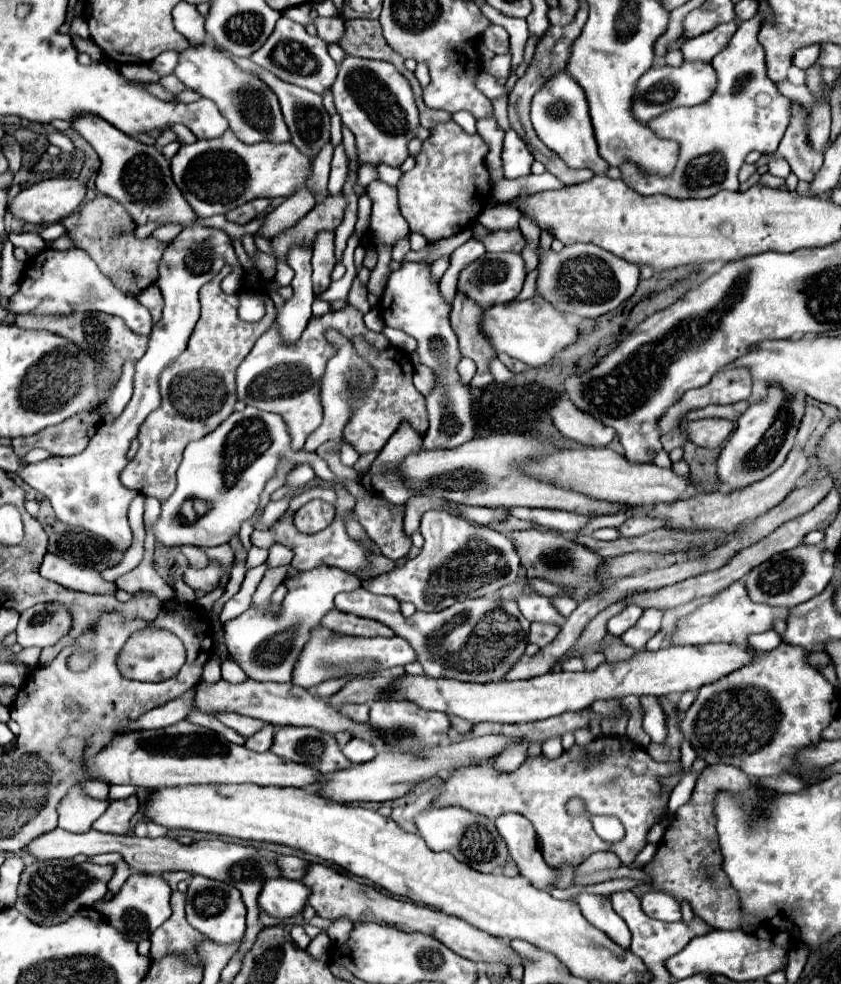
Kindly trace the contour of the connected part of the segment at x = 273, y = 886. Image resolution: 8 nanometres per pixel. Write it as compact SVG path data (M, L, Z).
M283 877L265 881L259 893L259 907L273 917L299 915L307 903L309 889L301 881L289 881Z

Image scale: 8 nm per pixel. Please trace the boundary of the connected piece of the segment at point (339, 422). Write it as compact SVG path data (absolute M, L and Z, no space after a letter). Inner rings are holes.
M329 329L329 331L325 333L325 337L327 337L327 341L329 341L337 351L335 351L335 355L329 359L327 369L325 369L325 373L323 373L323 377L321 377L321 385L319 385L319 403L321 403L321 407L323 407L323 421L321 421L321 425L307 437L305 447L303 447L305 451L315 451L321 443L325 443L325 441L329 441L329 439L337 439L337 437L343 435L343 429L345 429L345 425L347 425L347 421L349 421L349 415L351 415L351 399L349 399L349 395L347 395L347 391L345 391L345 387L347 387L347 375L351 373L351 367L355 367L355 369L359 369L359 371L363 373L363 383L371 383L371 381L373 381L373 377L371 377L371 367L367 365L367 361L363 361L361 357L357 357L357 353L353 351L351 343L349 343L339 331Z

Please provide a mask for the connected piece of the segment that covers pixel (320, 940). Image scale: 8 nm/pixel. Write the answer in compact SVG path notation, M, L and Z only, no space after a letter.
M321 931L307 947L307 953L311 953L311 957L315 957L319 961L329 961L329 949L331 949L331 939L329 939L327 931Z

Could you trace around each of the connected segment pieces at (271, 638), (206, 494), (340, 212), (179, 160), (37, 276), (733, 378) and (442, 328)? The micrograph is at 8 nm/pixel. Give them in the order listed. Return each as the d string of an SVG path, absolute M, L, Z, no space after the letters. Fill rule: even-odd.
M327 565L303 571L297 577L287 577L285 585L289 593L281 605L279 615L265 617L265 613L257 613L257 609L251 607L239 617L225 623L223 641L227 645L227 651L231 659L235 659L235 663L253 681L275 681L275 683L291 681L293 665L299 657L301 645L309 639L309 631L321 625L321 617L335 607L333 605L335 595L341 591L361 587L357 575Z
M245 407L243 411L229 415L225 423L207 433L207 437L187 445L183 463L177 471L177 489L165 503L161 503L161 515L151 525L157 543L165 547L213 547L229 543L229 539L239 533L241 523L257 511L259 495L269 477L273 477L273 471L277 471L277 465L283 457L289 457L295 463L309 463L315 469L315 475L325 481L333 481L335 477L317 453L289 453L289 433L277 413ZM187 499L203 499L209 503L207 513L193 525L183 525L179 521L179 509Z
M343 193L327 195L305 217L301 217L297 225L285 229L285 233L283 231L277 233L271 239L271 247L277 247L277 257L285 261L287 253L295 245L301 245L301 247L309 245L309 249L313 249L313 243L319 231L335 231L341 225L345 209L347 209L347 199Z
M227 129L221 137L217 139L199 139L193 145L183 145L177 155L171 159L171 171L173 171L173 181L181 189L181 195L185 201L191 205L197 217L211 217L217 213L227 213L247 201L259 199L259 197L289 197L293 195L299 187L303 187L311 175L311 157L303 155L291 141L287 143L271 143L271 141L261 141L253 145L245 145L235 137L231 129Z
M77 247L65 249L65 251L53 251L45 249L29 259L25 265L23 281L19 285L19 291L9 297L7 301L9 313L33 313L33 315L71 315L77 311L89 313L107 313L121 317L129 329L137 335L149 335L151 333L151 313L133 297L119 291L97 267L97 263Z
M731 367L731 369L721 369L719 373L713 375L713 379L699 389L687 391L681 401L677 401L673 407L667 409L663 419L659 421L661 431L673 429L677 425L679 417L685 411L701 409L707 405L731 405L737 401L745 401L751 395L751 373L747 367Z
M405 263L399 271L391 273L385 293L381 297L381 317L385 325L405 331L417 341L419 363L429 367L435 375L435 387L427 395L427 415L429 431L423 439L425 449L453 449L471 439L475 439L475 421L471 415L471 391L461 381L457 365L461 361L457 335L449 323L451 305L443 299L439 291L439 281L431 277L431 265L425 263Z

